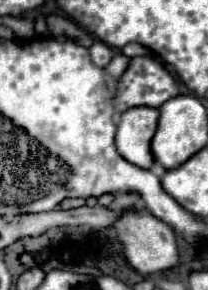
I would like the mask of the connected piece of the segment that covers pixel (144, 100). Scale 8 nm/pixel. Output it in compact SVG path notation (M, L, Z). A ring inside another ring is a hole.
M133 57L121 79L117 81L117 91L113 105L119 113L129 107L161 107L165 101L179 95L177 83L171 73L157 63L153 57Z

